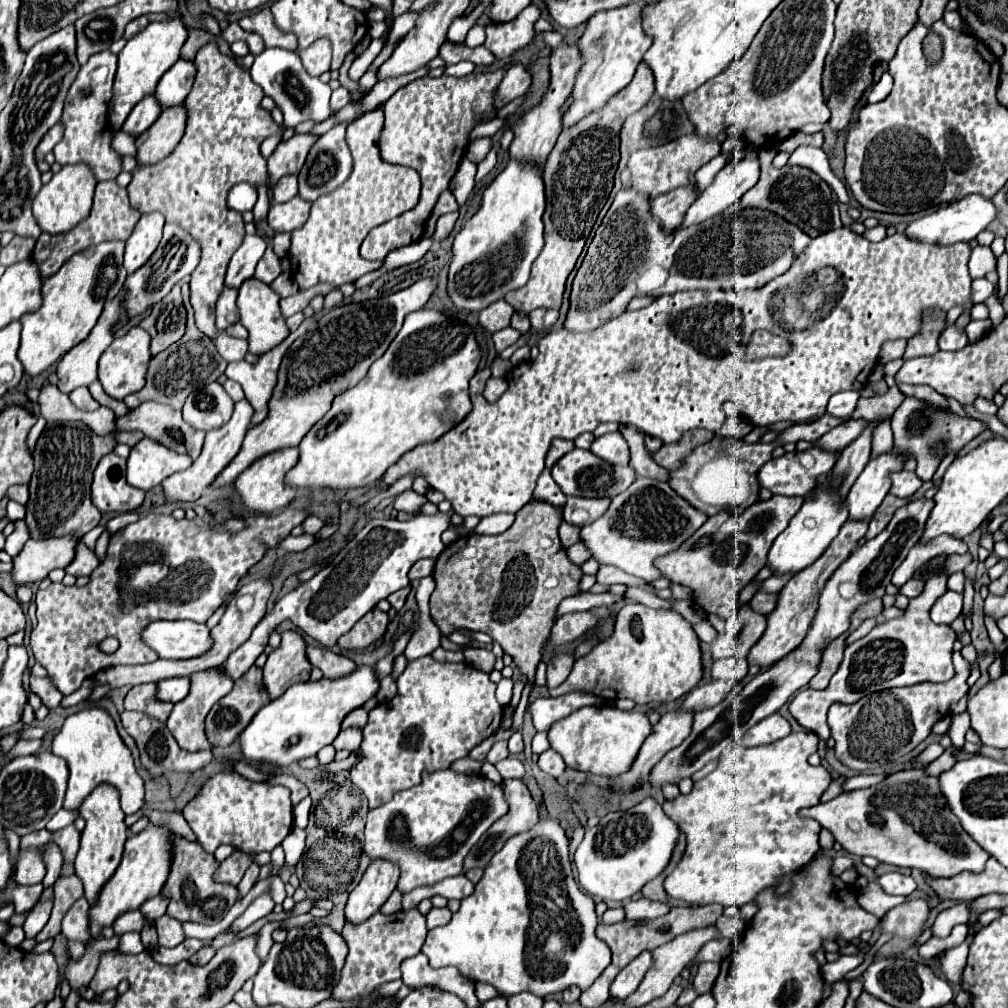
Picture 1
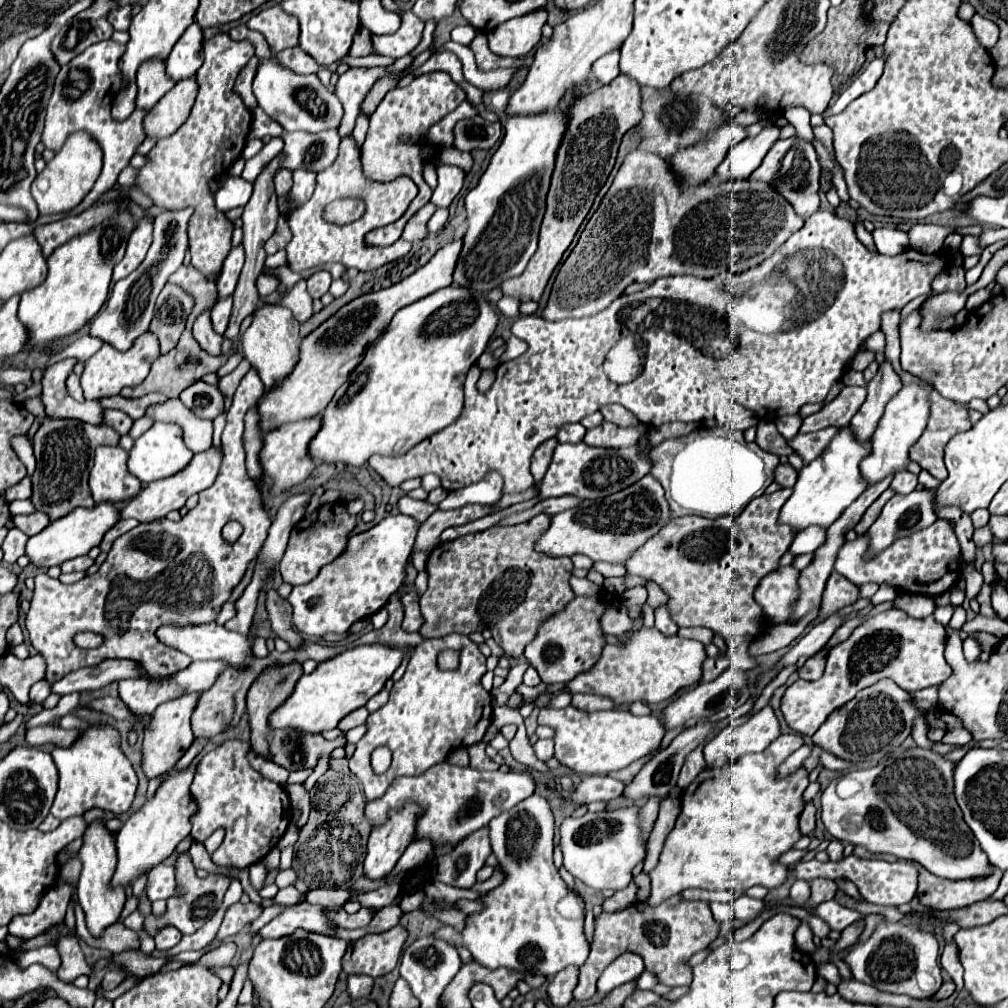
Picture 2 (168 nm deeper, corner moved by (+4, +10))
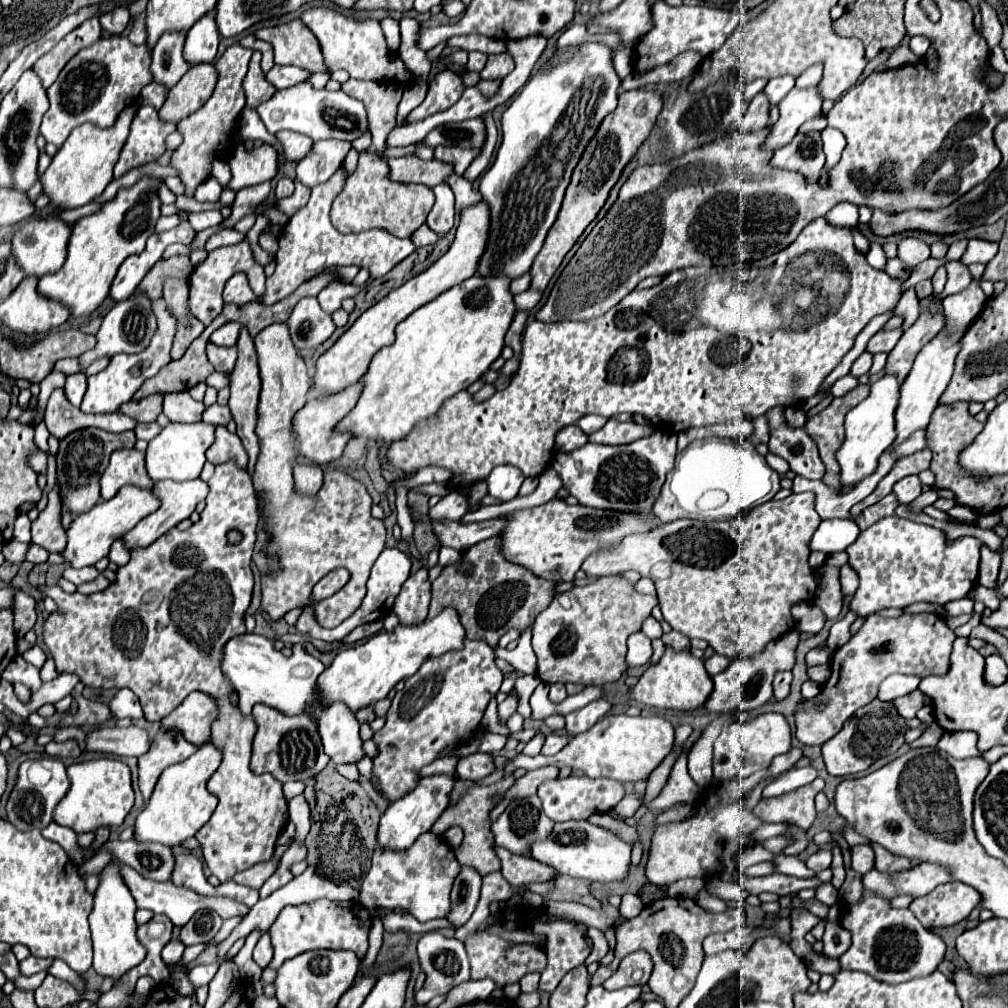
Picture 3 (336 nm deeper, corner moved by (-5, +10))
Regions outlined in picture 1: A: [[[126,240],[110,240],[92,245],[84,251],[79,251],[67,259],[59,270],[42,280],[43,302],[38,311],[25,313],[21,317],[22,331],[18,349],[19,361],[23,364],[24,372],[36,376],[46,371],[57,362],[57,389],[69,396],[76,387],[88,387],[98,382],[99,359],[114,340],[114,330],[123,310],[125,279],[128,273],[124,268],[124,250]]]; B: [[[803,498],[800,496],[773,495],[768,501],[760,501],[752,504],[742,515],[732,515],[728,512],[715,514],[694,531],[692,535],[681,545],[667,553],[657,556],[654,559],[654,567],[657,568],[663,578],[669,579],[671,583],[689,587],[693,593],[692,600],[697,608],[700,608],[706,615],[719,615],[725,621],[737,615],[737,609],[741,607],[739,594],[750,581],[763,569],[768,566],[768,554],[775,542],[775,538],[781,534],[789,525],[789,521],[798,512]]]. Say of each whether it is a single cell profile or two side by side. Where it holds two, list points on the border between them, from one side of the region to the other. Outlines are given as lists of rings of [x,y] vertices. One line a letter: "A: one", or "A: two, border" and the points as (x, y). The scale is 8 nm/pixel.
A: two, border (122, 290), (103, 307), (96, 324), (86, 337), (75, 344), (57, 362)
B: one

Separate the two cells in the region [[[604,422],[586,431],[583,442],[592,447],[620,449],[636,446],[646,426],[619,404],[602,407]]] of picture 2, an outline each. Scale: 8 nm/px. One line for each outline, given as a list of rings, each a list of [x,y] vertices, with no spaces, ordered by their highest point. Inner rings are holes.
[[[609,404],[602,407],[600,413],[604,420],[615,423],[623,428],[633,427],[639,424],[639,420],[628,409],[619,404]]]
[[[604,420],[601,425],[586,431],[583,442],[592,447],[620,449],[636,446],[637,440],[645,432],[646,426],[639,422],[633,427],[623,428],[615,423]]]

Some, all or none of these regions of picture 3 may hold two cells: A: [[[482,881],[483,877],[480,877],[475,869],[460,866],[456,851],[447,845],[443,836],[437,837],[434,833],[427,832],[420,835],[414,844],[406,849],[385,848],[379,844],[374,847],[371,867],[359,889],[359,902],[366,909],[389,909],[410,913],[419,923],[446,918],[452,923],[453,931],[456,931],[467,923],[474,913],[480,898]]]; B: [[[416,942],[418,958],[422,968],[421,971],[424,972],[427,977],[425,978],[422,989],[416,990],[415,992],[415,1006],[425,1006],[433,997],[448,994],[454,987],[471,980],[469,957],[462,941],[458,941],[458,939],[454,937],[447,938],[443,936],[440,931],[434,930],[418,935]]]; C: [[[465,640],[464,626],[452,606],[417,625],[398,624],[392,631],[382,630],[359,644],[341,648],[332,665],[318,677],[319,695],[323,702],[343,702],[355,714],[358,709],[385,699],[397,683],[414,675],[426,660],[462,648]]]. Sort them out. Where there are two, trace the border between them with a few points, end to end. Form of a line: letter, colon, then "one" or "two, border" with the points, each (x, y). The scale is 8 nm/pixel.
A: two, border (461, 866), (452, 883), (449, 910), (445, 917)
B: one
C: one

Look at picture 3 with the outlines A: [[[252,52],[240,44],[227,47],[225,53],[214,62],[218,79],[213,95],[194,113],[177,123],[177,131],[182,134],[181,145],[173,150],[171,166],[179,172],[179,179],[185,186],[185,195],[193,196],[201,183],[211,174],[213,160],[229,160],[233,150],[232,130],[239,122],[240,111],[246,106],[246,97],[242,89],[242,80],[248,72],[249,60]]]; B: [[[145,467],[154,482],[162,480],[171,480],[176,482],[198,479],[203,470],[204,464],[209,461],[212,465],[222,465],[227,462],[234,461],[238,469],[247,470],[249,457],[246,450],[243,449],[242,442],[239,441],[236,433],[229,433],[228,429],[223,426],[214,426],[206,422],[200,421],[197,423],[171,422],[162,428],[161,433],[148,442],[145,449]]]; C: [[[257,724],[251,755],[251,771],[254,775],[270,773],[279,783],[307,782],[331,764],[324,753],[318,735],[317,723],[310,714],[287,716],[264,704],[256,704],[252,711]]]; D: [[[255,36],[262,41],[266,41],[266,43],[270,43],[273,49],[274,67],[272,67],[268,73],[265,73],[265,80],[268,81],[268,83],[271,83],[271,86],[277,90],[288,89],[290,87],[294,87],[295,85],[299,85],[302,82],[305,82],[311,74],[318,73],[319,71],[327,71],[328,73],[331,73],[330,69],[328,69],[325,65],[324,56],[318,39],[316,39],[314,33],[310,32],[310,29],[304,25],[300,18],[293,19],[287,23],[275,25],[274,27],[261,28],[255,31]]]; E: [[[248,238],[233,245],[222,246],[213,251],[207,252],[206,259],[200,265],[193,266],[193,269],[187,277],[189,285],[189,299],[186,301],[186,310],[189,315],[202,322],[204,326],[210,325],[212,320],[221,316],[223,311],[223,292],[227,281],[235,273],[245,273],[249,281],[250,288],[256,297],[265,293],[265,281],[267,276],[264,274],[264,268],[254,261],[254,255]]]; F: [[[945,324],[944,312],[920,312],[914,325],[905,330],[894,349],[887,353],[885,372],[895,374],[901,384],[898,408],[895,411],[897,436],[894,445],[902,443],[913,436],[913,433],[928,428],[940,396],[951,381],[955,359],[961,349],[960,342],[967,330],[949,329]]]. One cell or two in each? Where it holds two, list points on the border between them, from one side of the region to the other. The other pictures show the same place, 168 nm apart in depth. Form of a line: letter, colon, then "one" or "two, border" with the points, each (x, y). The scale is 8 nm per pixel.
A: one
B: two, border (215, 426), (213, 441), (205, 451), (207, 460)
C: one
D: two, border (274, 64), (299, 66), (310, 74)
E: one
F: two, border (945, 327), (915, 355), (902, 383)

